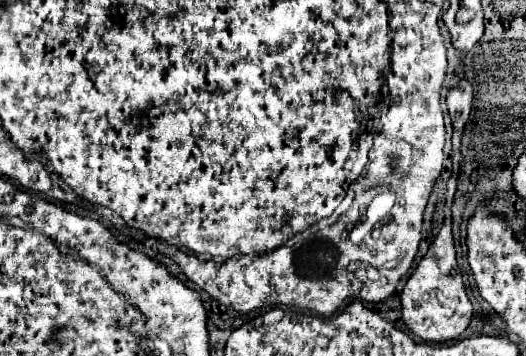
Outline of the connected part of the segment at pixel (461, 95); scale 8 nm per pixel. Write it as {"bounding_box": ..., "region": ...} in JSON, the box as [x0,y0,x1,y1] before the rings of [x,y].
{"bounding_box":[446,80,474,148],"region":[[[460,80],[460,84],[448,92],[446,102],[448,102],[452,126],[454,126],[452,148],[460,148],[460,136],[468,122],[468,116],[472,110],[472,100],[474,100],[474,92],[472,92],[472,84],[468,80]]]}

